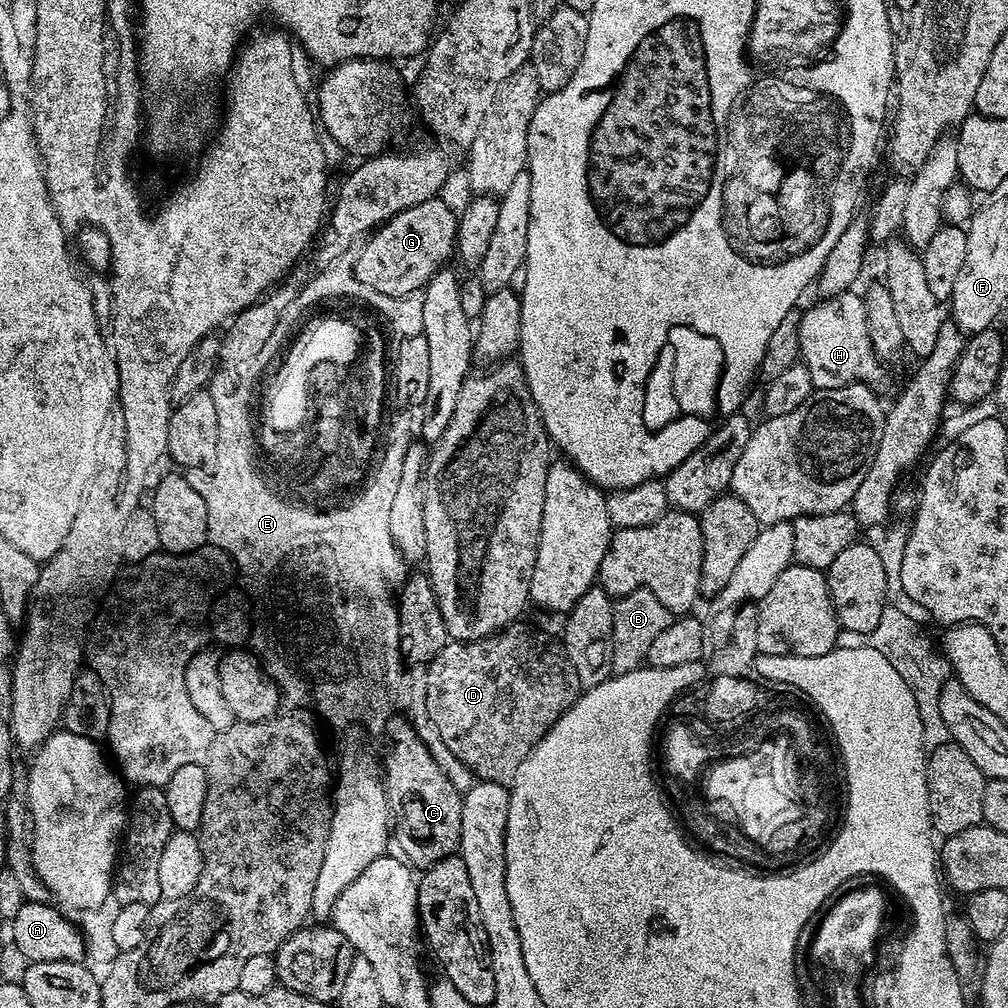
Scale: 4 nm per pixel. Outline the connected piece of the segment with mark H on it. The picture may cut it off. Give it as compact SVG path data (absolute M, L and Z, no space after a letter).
M849 290L837 296L821 299L819 302L821 304L814 305L800 318L800 360L808 367L813 389L837 388L859 383L869 386L879 385L882 361L876 355L876 350L870 340L863 295L859 291L856 293L856 290Z

